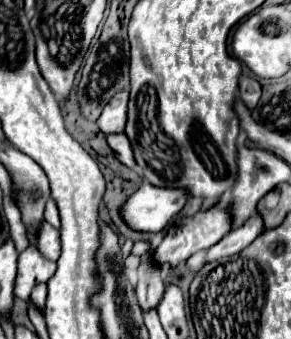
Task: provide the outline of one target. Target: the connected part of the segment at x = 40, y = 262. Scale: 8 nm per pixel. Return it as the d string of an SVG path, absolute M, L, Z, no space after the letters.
M28 247L18 257L18 277L20 281L24 281L26 293L32 293L34 285L46 283L54 275L54 271L56 271L56 263L44 259L34 247Z

